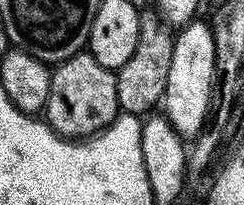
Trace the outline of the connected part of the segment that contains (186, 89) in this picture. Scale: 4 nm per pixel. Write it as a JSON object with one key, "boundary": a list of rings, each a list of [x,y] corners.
{"boundary":[[[201,20],[186,23],[177,31],[172,48],[172,68],[164,99],[164,116],[183,139],[194,140],[205,124],[209,98],[213,92],[214,44],[211,27]]]}

